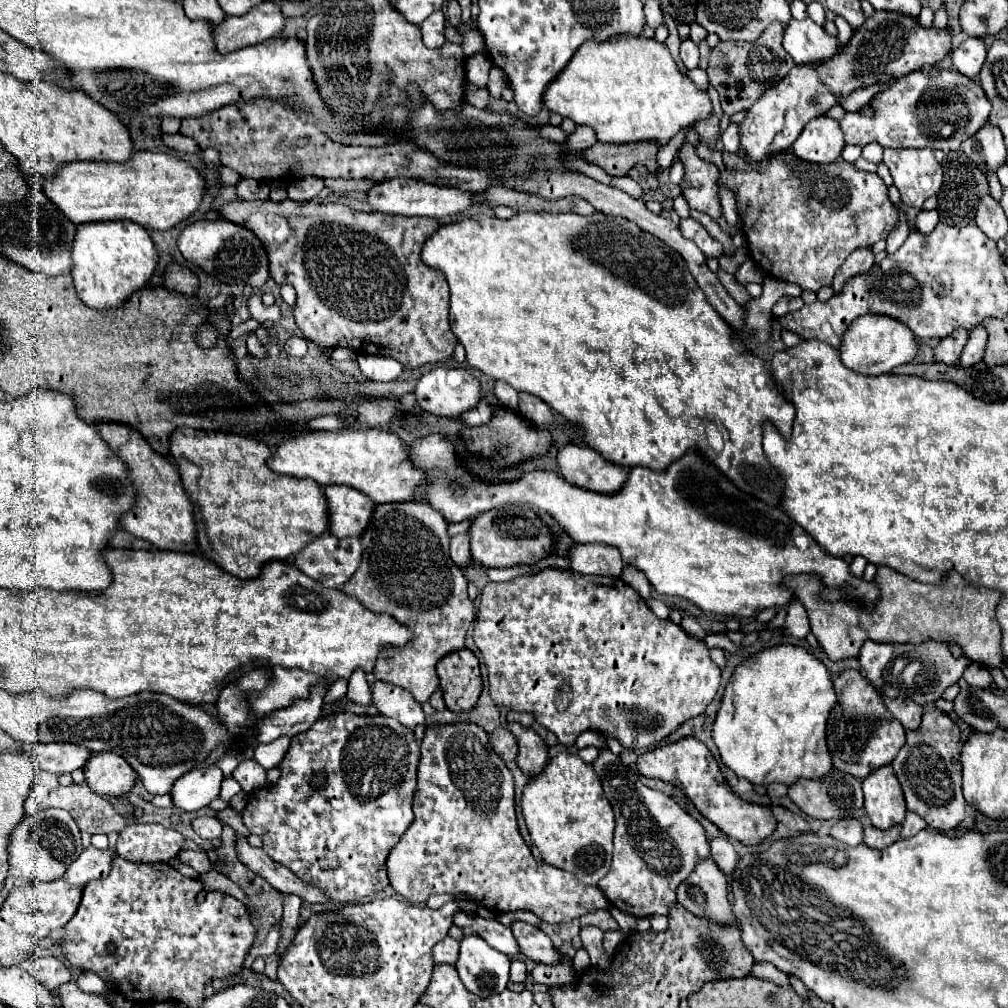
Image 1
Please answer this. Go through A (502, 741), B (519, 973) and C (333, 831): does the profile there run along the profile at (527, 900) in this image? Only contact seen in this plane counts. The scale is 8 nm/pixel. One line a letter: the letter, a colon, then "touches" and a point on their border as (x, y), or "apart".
A: touches (494, 749)
B: apart
C: touches (412, 812)

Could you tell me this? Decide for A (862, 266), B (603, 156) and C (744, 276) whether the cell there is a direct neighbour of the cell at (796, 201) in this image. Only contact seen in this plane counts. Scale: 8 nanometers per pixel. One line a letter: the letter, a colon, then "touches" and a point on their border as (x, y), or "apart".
A: touches (844, 260)
B: apart
C: touches (759, 266)

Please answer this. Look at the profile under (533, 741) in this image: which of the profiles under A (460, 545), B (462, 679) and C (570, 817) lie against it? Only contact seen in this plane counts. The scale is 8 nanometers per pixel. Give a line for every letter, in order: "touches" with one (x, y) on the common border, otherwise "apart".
A: apart
B: apart
C: touches (541, 770)

